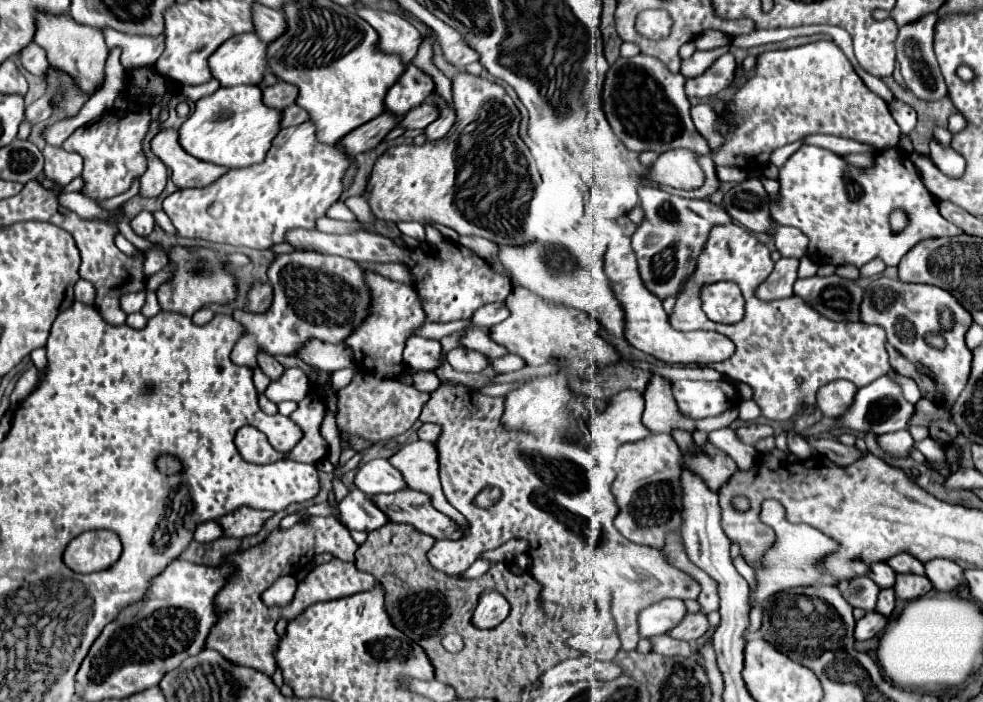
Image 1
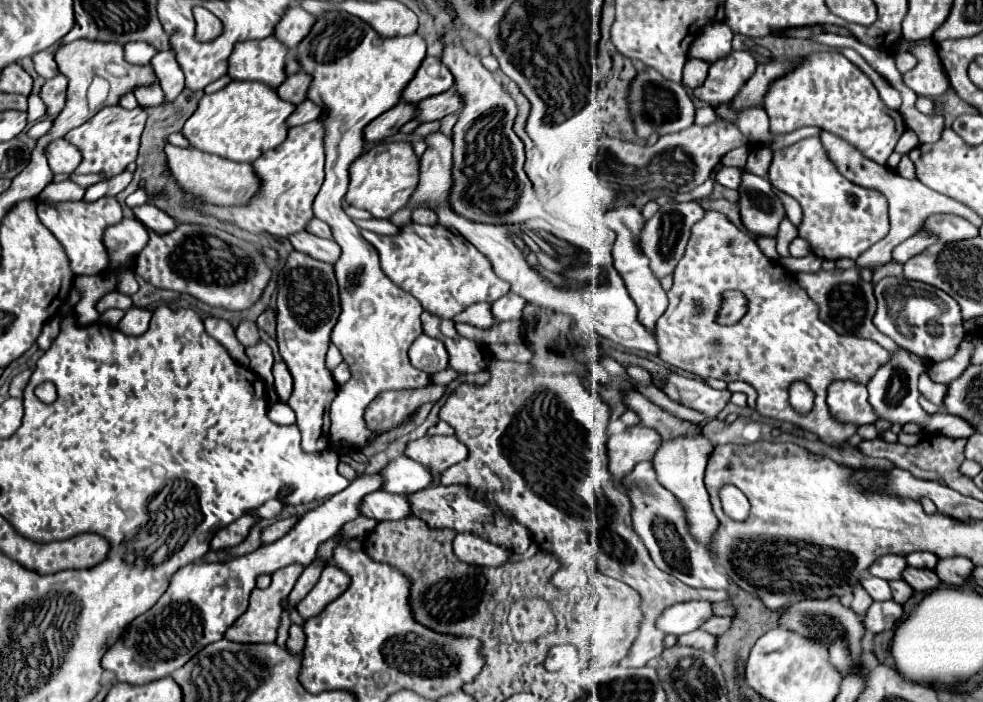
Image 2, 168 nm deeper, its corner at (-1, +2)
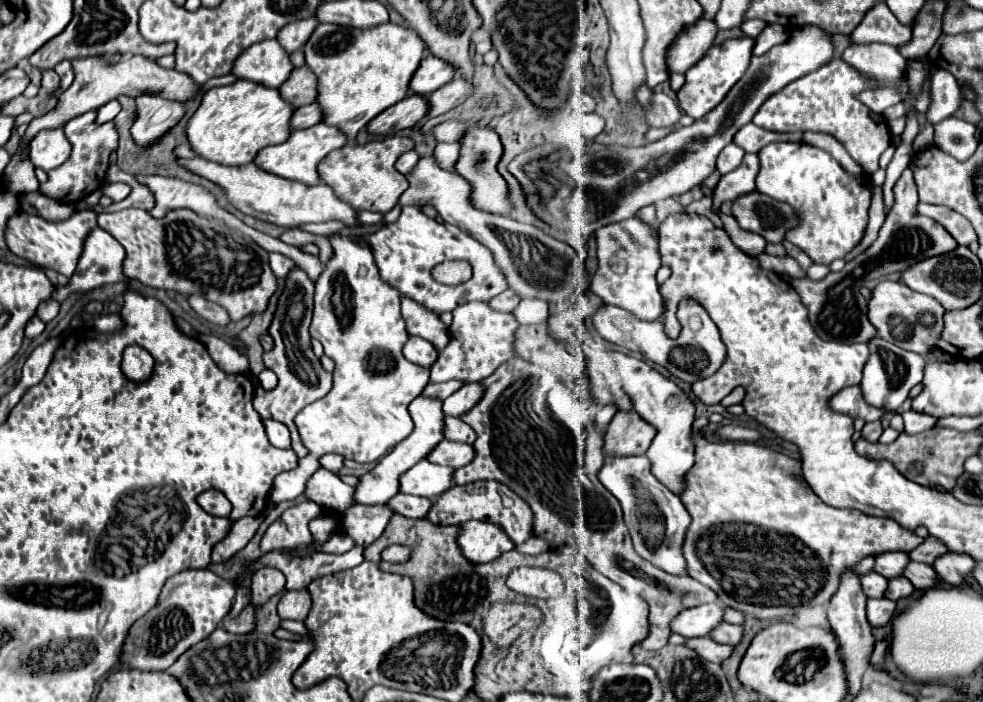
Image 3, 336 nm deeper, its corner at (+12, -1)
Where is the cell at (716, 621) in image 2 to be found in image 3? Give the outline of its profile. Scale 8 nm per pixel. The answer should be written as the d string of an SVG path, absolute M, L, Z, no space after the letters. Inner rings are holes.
M721 621L711 633L709 637L717 643L727 643L727 645L735 645L743 635L743 627L741 625L731 625L731 623L725 623Z

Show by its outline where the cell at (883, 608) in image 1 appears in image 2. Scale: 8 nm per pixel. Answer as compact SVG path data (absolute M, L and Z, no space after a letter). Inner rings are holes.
M894 580L894 582L890 582L890 588L892 588L894 600L898 604L904 604L914 594L914 590L910 588L910 584L906 584L906 580Z

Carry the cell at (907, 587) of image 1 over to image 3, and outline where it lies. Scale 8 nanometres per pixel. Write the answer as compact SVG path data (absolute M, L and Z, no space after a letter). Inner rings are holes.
M909 563L905 567L903 575L913 583L915 589L921 589L921 591L931 589L931 587L935 587L939 583L933 567L931 565L923 565L923 563Z

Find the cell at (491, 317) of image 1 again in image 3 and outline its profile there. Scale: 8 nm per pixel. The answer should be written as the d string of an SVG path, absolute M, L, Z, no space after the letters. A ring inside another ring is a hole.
M507 289L507 291L503 291L501 295L493 297L493 299L489 301L489 307L495 309L495 311L501 311L501 313L511 313L511 311L519 305L519 301L521 301L521 299L519 299L511 289Z

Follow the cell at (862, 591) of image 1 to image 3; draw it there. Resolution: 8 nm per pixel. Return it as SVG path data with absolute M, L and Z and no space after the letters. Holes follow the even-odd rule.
M869 573L869 575L863 575L861 577L861 587L863 587L863 593L867 597L883 597L885 589L887 589L887 579L883 579L881 575L875 575L875 573Z

